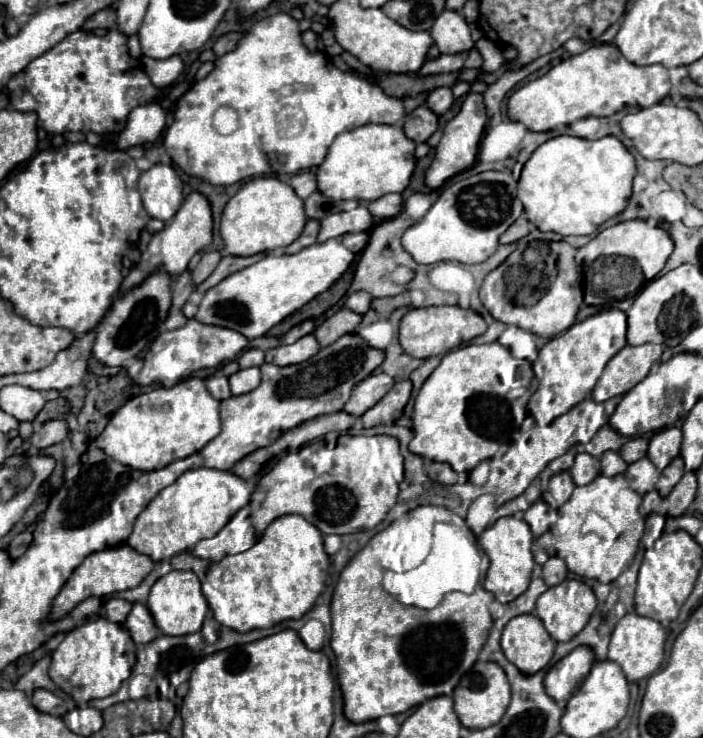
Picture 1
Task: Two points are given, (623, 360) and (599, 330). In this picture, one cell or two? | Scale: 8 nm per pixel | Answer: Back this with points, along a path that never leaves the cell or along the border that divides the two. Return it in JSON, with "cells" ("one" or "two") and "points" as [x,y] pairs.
{"cells":"two","points":[[590,397],[607,362],[627,345]]}

